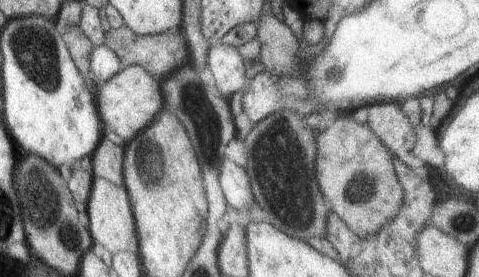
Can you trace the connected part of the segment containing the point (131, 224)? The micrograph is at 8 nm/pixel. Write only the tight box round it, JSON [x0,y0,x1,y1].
[88,179,140,255]

